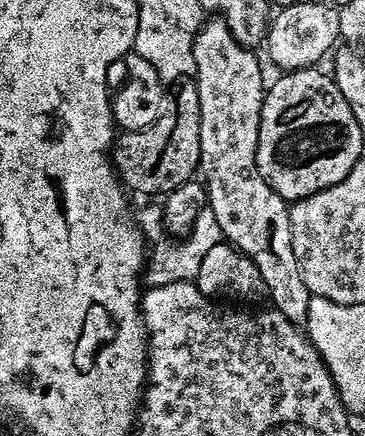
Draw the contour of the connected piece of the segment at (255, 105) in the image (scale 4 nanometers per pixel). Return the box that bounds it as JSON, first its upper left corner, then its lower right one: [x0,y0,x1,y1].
[194,18,311,325]

